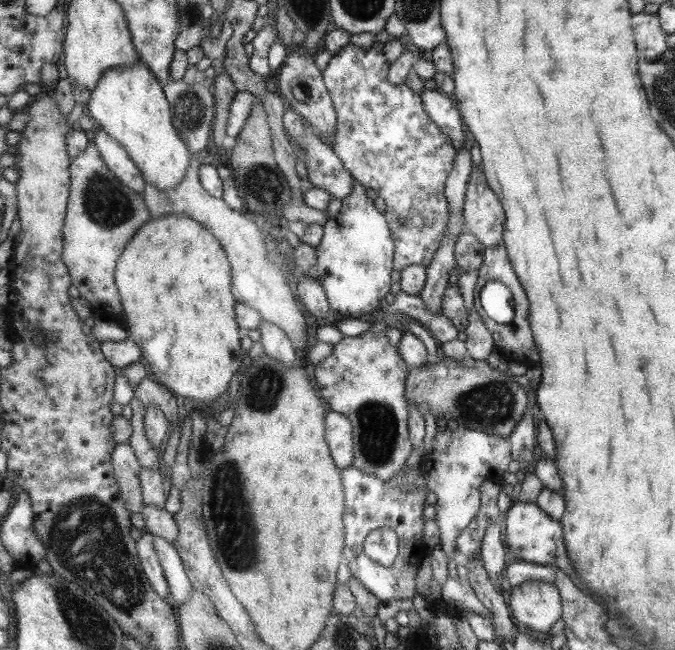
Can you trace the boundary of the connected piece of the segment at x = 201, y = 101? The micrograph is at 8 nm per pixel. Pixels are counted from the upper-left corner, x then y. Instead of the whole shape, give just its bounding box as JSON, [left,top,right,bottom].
[165,80,215,154]

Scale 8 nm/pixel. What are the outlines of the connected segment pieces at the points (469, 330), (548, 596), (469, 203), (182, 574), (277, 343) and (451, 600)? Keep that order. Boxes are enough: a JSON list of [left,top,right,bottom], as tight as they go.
[[462,307,495,360],[510,580,563,633],[464,166,504,247],[153,538,194,606],[258,320,298,366],[442,577,492,625]]

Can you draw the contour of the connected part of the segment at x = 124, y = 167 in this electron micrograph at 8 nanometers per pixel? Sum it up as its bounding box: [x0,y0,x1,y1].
[94,130,146,195]

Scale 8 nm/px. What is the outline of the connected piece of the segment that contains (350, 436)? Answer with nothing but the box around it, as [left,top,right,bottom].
[328,411,355,468]

